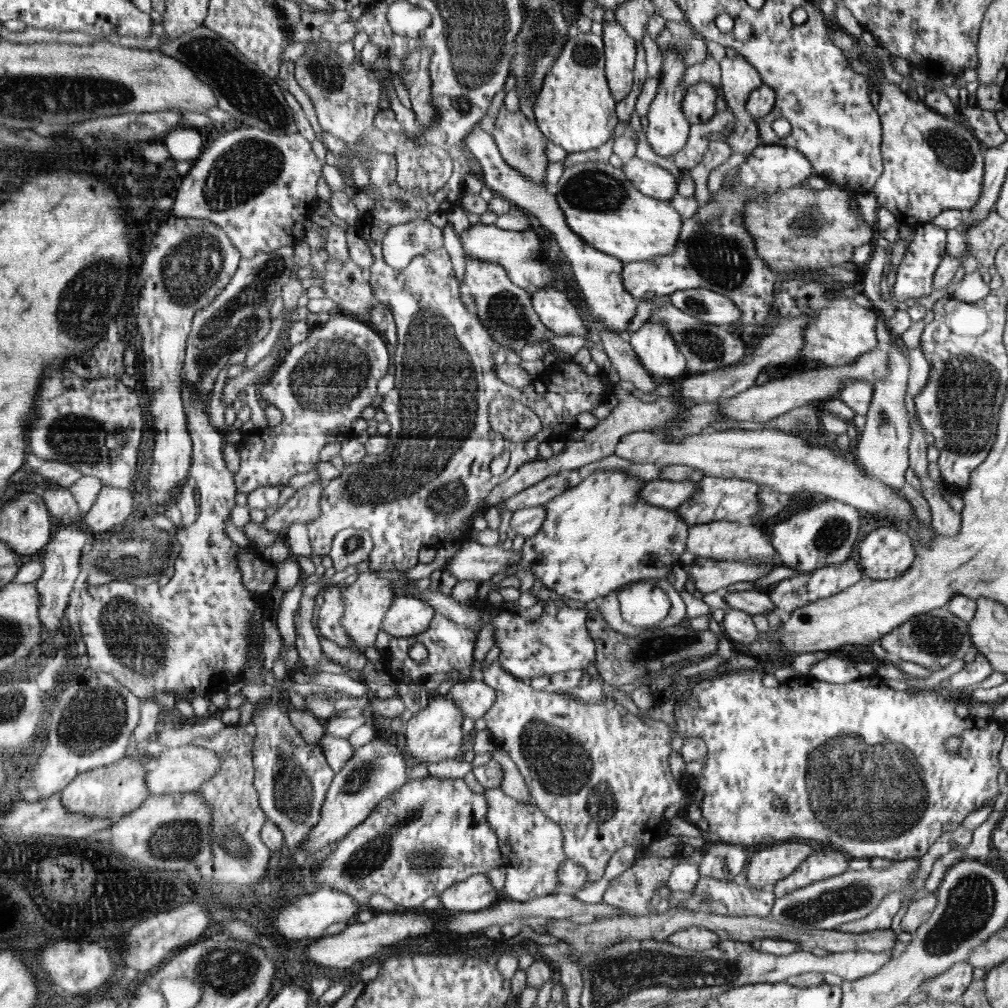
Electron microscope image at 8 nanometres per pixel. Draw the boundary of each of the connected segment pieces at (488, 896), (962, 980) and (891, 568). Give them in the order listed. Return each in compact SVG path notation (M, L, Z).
M486 873L457 882L440 894L441 910L445 913L476 912L493 906L496 900L497 891Z
M956 962L939 976L925 980L919 992L926 994L929 1000L960 1003L964 992L973 981L973 967L971 964Z
M878 527L860 544L860 566L864 577L888 580L900 576L915 560L915 548L903 527Z

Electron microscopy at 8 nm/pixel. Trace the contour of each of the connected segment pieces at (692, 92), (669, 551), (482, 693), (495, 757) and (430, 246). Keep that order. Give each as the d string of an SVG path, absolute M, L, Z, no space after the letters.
M698 82L687 88L683 110L692 125L708 122L716 114L718 90L708 82Z
M605 468L594 471L572 489L552 498L543 506L547 508L543 528L531 537L525 537L521 550L522 561L511 566L507 572L500 570L490 579L499 584L505 577L518 570L530 570L548 590L564 596L566 601L584 605L592 600L600 601L608 592L619 591L642 578L668 578L674 564L687 550L688 526L679 518L678 510L651 506L644 502L640 493L646 481L628 477L624 470Z
M484 681L456 683L450 688L447 696L462 708L464 718L472 720L482 718L496 702L496 690Z
M498 748L490 753L490 760L500 765L502 772L504 772L502 783L500 783L499 786L502 792L518 799L518 801L532 803L532 796L530 796L530 792L528 792L525 778L520 774L518 767L510 759L509 754Z
M428 219L391 226L382 239L383 258L391 267L404 269L418 255L429 255L444 246L442 229Z

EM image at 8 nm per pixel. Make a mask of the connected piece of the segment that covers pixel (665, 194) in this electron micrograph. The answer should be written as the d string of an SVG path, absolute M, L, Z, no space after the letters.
M636 155L621 166L626 178L636 186L638 192L661 201L671 201L678 192L678 182L668 170L648 163Z

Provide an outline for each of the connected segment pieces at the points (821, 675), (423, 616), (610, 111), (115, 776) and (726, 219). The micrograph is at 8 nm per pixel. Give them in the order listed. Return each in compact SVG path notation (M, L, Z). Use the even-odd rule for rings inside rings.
M832 653L826 660L814 664L808 675L816 680L832 684L844 684L862 678L852 661L836 653Z
M412 594L395 597L381 623L381 630L394 638L425 633L437 613L430 603Z
M579 32L578 36L574 36L565 44L563 51L544 80L543 88L535 102L536 123L545 138L564 148L567 153L586 152L592 149L603 150L618 122L616 110L614 110L614 104L616 104L614 99L610 83L606 82L606 76L604 76L603 38L591 33Z
M127 756L118 764L80 774L61 790L62 806L72 814L84 814L92 818L94 816L112 818L118 821L140 807L151 795L146 786L146 770L142 767L144 767L142 761L138 762Z
M760 145L740 165L736 187L720 189L696 213L683 220L683 230L676 252L647 261L625 263L624 288L637 300L653 296L672 295L675 290L704 288L728 296L741 310L742 317L736 324L735 333L756 330L768 321L770 304L774 304L774 272L760 258L755 238L744 225L744 206L760 194L774 194L780 190L800 185L812 175L818 175L810 160L788 146Z

